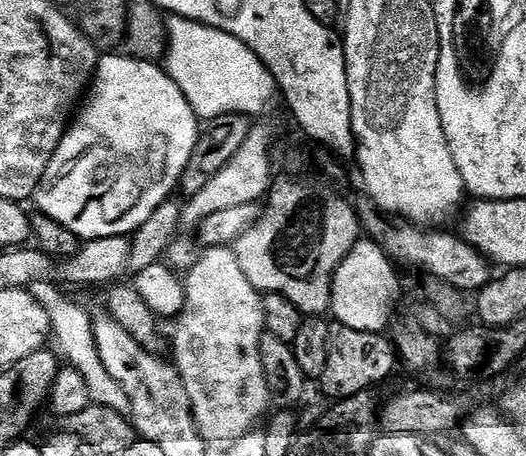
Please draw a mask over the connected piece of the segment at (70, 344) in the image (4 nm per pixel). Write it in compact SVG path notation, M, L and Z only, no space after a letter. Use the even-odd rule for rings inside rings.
M39 280L36 284L31 285L29 291L45 305L51 319L51 336L59 343L58 351L61 353L62 359L70 367L76 368L81 374L81 378L85 378L85 386L89 386L92 401L101 408L111 408L120 414L130 413L131 407L125 390L121 390L121 386L116 380L109 378L109 370L105 370L105 366L99 358L88 309L78 308L73 301L66 300L47 280Z

